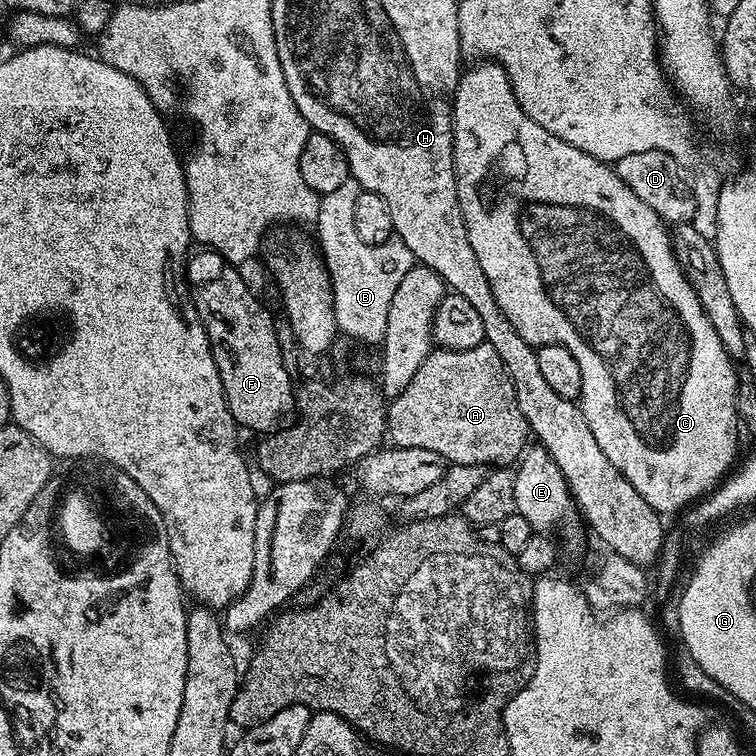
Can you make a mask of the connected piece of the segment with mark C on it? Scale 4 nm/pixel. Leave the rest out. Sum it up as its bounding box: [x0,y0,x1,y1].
[452,64,737,514]

